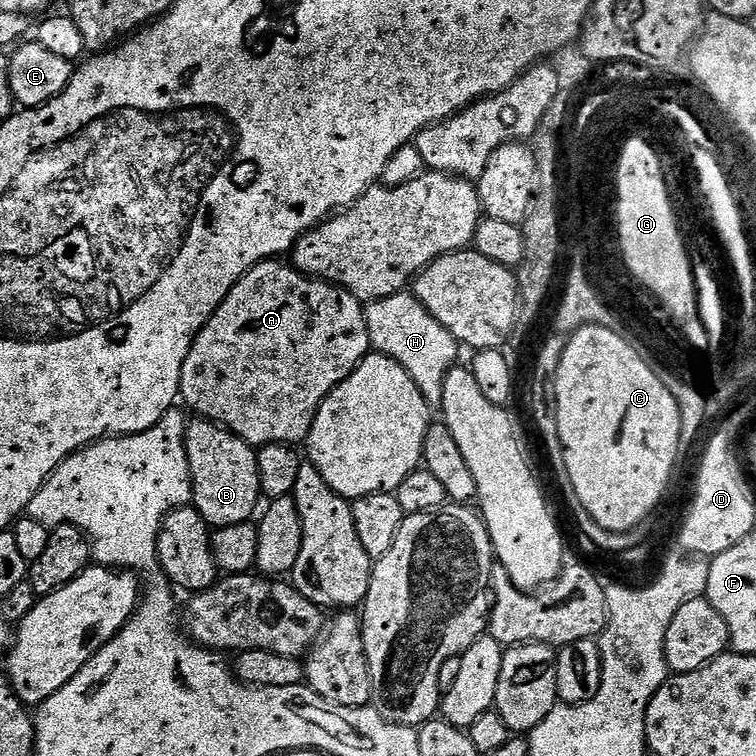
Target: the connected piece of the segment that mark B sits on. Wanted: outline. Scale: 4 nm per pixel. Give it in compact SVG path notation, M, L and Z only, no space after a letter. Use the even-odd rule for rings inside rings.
M196 418L189 423L184 439L186 458L190 462L190 478L192 479L192 504L202 514L204 521L213 529L247 524L253 519L252 511L256 503L262 500L260 495L260 479L258 478L257 449L238 438L227 428L220 427L210 420Z

